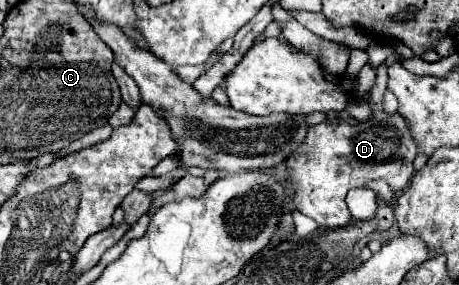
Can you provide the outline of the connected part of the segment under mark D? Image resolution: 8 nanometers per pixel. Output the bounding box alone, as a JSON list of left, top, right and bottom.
[287,105,417,229]

